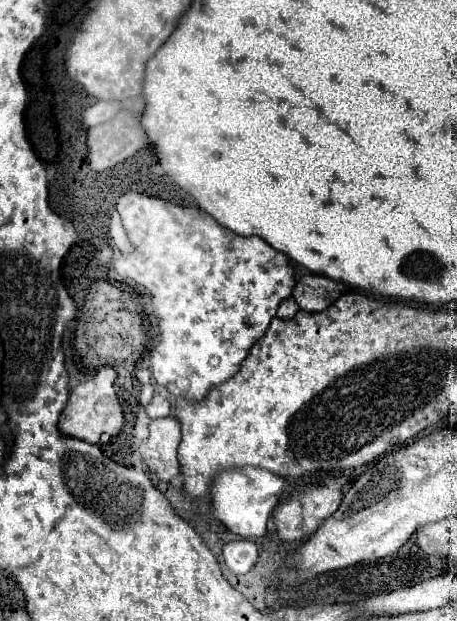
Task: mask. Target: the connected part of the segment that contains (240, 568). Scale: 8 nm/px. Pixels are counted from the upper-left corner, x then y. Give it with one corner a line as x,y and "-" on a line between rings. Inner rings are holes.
237,539
223,547
223,559
227,567
237,575
245,575
255,565
257,555
259,555
257,545
255,541
249,539

